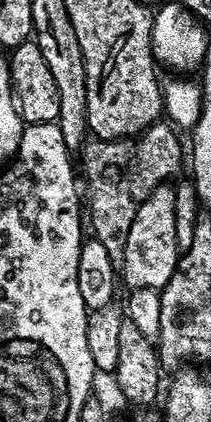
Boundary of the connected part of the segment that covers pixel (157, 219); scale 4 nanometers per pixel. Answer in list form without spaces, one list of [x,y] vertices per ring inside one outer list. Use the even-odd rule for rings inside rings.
[[[158,185],[148,199],[140,203],[132,227],[128,227],[128,243],[124,243],[124,255],[120,262],[120,281],[127,290],[157,289],[161,291],[172,279],[179,259],[176,243],[176,195],[174,185]]]

